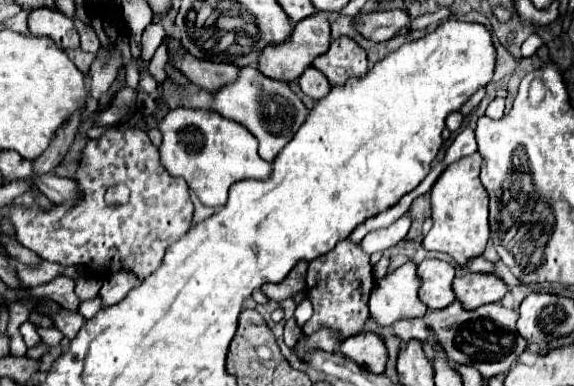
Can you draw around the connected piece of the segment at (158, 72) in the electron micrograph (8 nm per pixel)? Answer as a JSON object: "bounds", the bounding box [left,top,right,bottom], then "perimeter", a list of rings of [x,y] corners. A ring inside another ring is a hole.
{"bounds":[149,44,168,83],"perimeter":[[[161,44],[149,62],[149,73],[158,83],[163,83],[167,76],[165,72],[166,62],[168,61],[167,47]]]}

